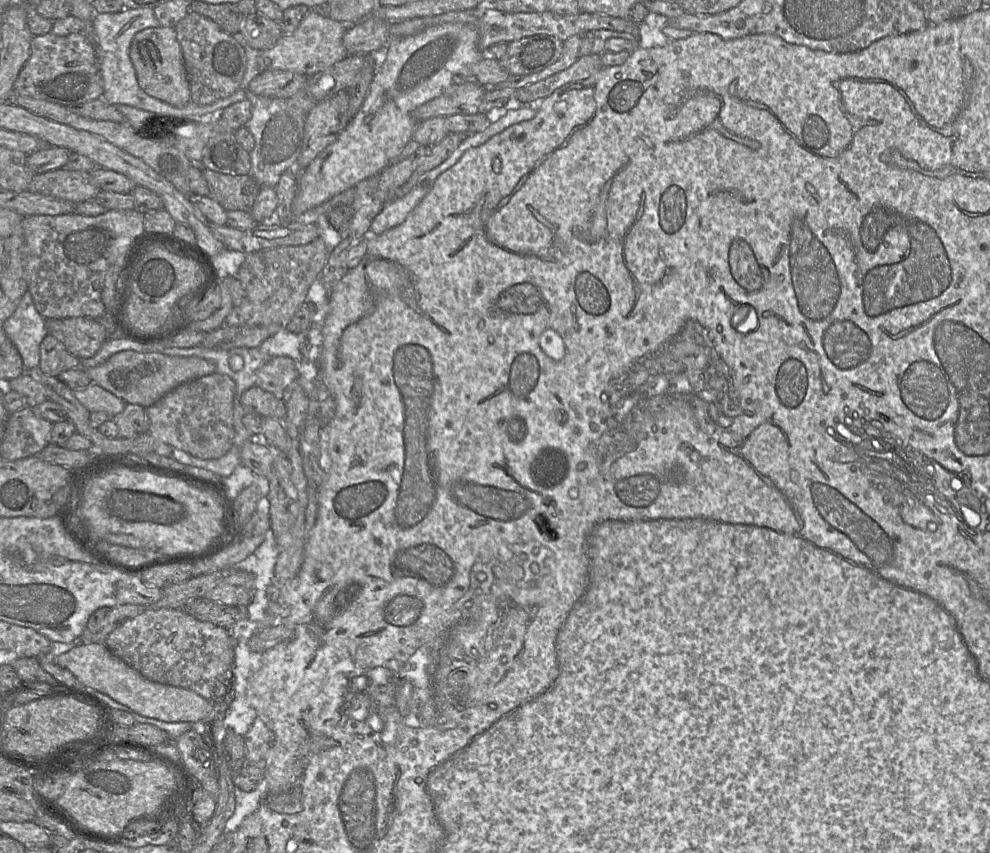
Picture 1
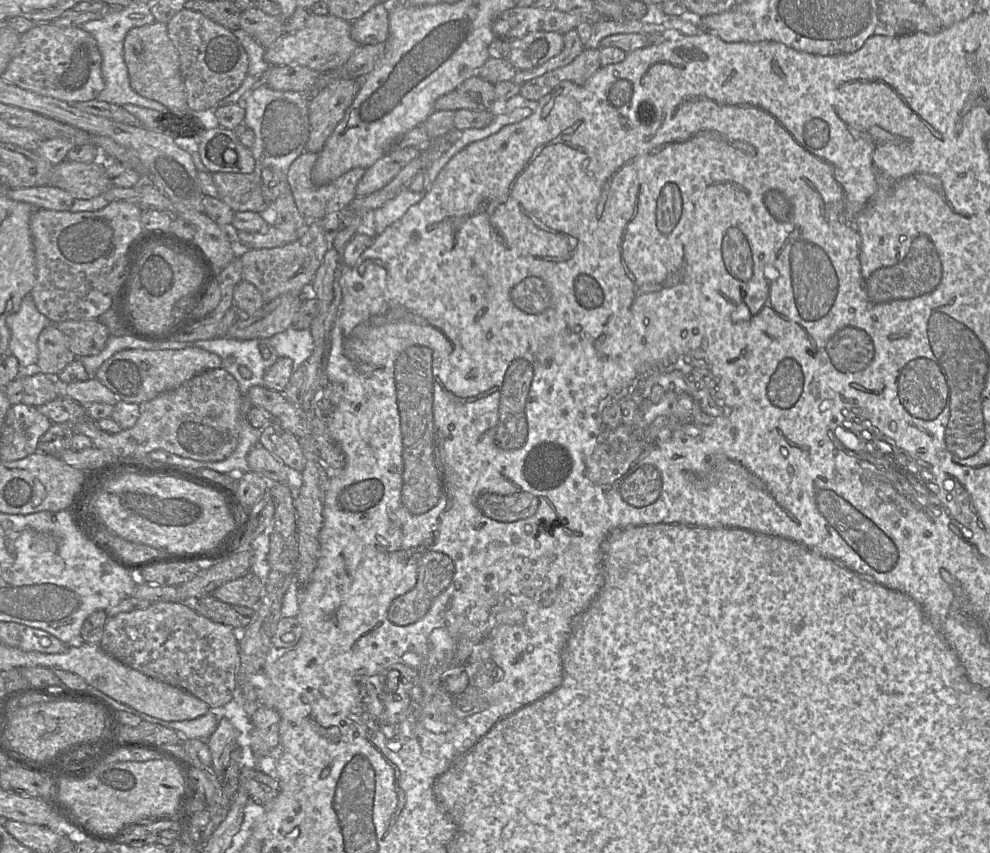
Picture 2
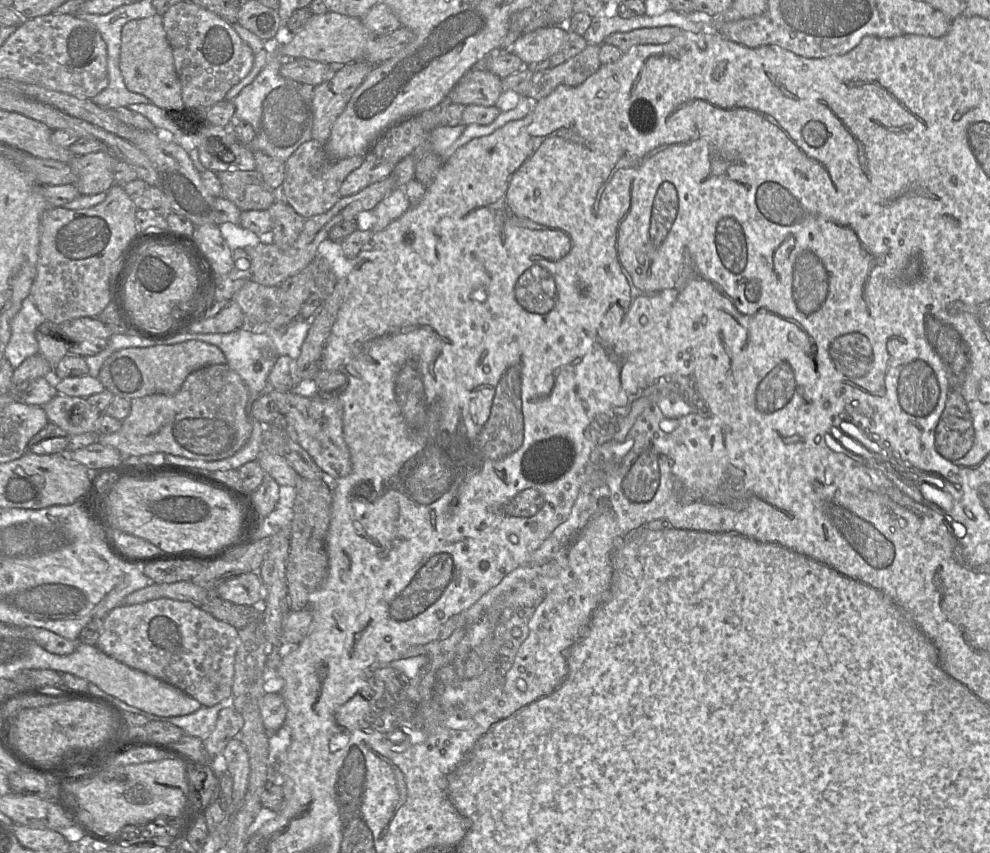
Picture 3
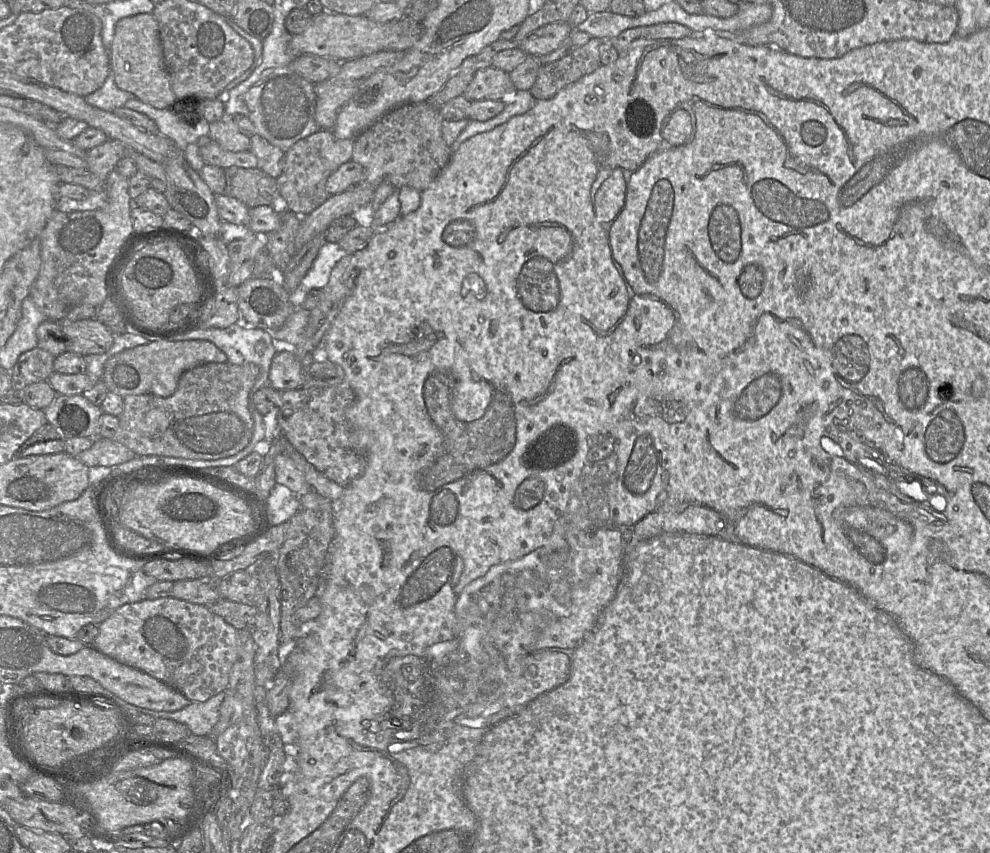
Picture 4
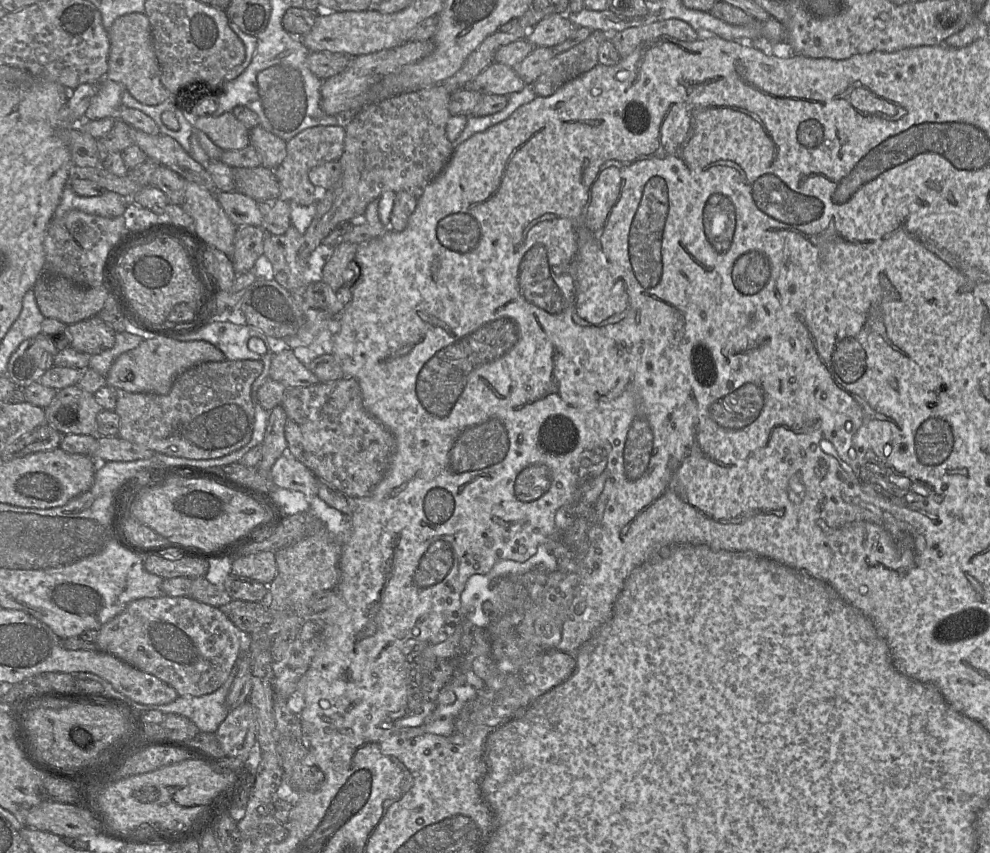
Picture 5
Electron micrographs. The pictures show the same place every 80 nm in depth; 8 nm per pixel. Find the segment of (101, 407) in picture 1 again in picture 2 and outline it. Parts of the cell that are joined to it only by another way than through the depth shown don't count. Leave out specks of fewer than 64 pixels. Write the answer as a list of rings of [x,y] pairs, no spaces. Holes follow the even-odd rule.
[[[96,378],[63,385],[61,397],[70,398],[83,406],[88,406],[95,402],[114,406],[120,401],[120,398],[116,394]]]

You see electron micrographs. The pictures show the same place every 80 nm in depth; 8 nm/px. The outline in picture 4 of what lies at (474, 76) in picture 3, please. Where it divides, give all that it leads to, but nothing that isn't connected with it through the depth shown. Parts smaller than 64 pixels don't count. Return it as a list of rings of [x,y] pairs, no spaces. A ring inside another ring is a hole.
[[[489,66],[476,72],[462,95],[470,101],[501,100],[515,91],[509,73]]]

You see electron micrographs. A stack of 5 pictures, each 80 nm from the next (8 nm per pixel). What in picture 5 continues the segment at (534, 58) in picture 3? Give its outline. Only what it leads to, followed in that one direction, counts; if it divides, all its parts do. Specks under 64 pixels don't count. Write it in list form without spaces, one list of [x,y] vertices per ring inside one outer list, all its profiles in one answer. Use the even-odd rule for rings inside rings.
[[[554,12],[531,28],[526,38],[535,47],[554,47],[567,39],[576,28],[566,14]]]

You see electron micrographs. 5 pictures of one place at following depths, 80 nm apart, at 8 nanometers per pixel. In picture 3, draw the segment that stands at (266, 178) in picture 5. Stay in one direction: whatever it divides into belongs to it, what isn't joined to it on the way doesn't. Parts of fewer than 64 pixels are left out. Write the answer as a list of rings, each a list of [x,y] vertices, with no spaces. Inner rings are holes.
[[[256,169],[251,171],[226,170],[217,172],[221,184],[221,196],[234,203],[241,212],[269,210],[279,199]]]

